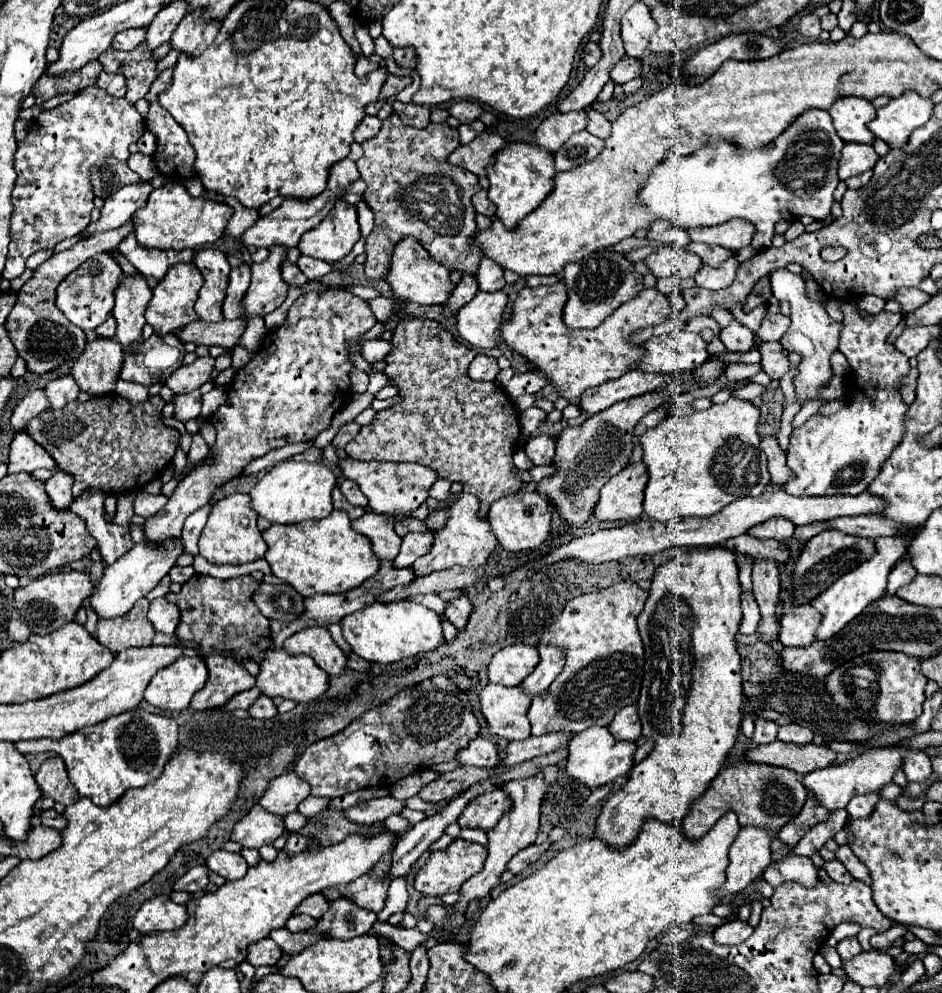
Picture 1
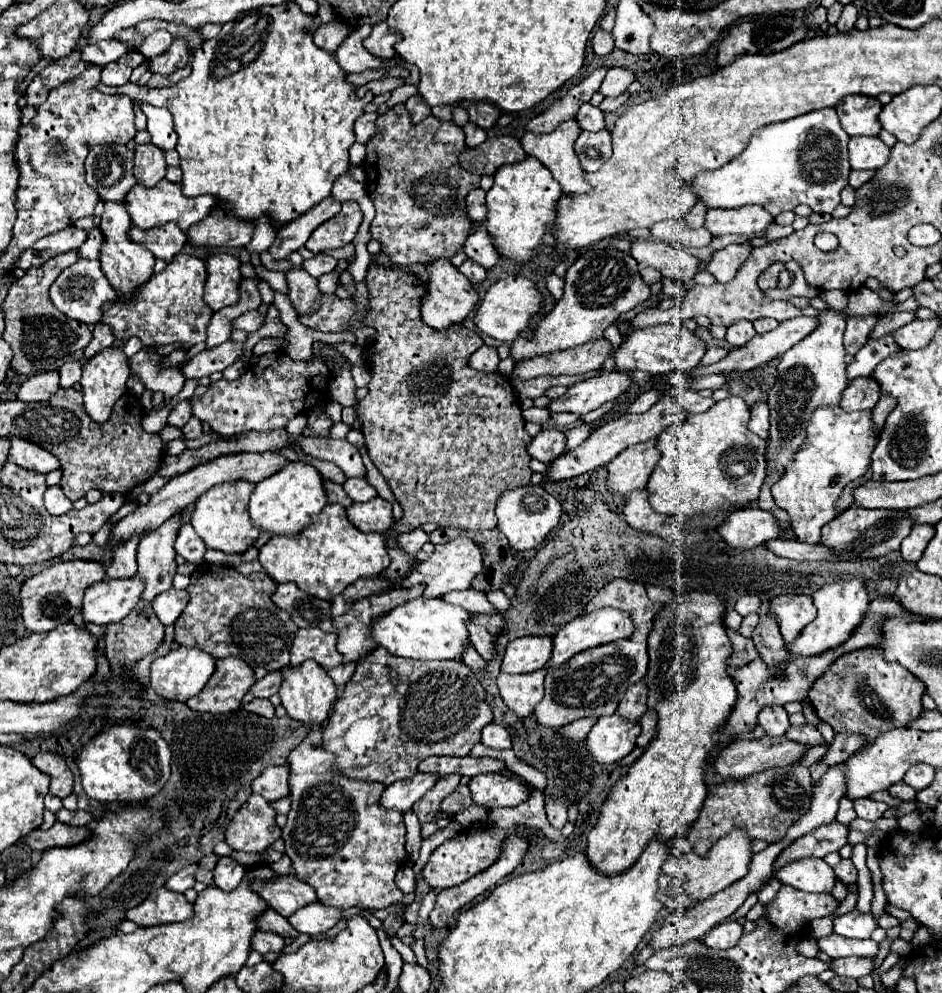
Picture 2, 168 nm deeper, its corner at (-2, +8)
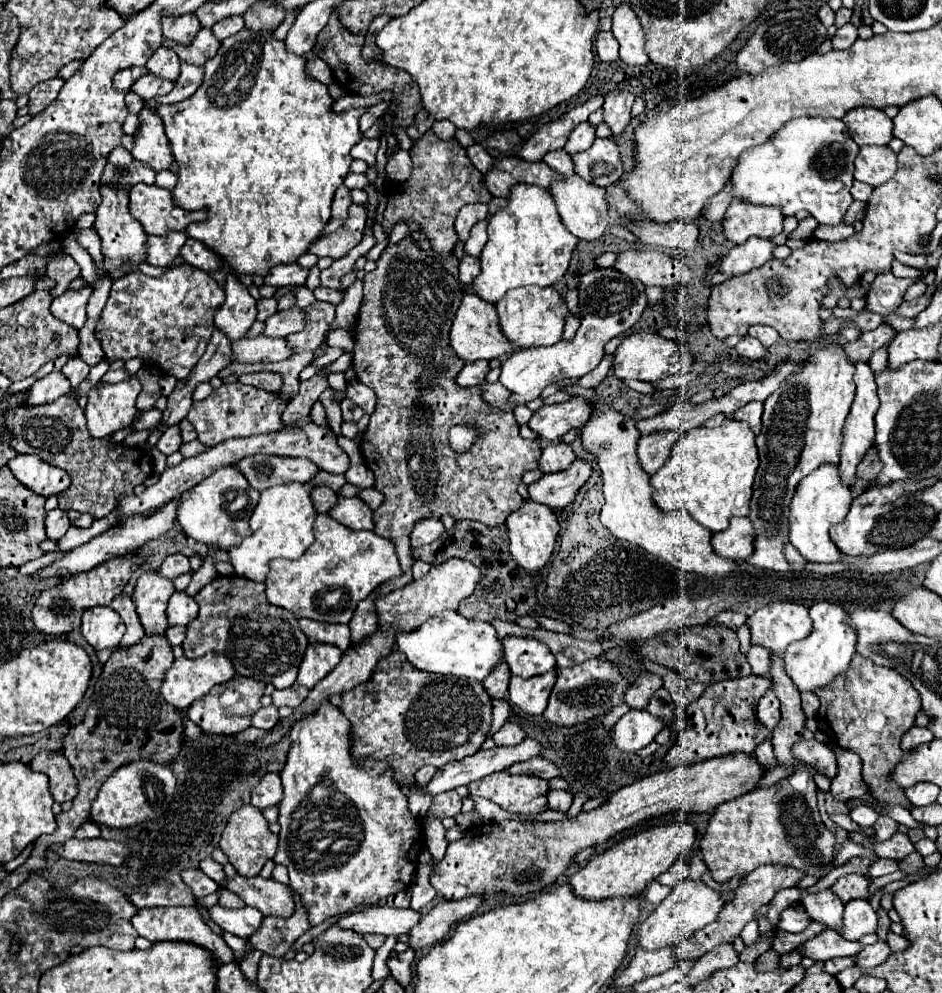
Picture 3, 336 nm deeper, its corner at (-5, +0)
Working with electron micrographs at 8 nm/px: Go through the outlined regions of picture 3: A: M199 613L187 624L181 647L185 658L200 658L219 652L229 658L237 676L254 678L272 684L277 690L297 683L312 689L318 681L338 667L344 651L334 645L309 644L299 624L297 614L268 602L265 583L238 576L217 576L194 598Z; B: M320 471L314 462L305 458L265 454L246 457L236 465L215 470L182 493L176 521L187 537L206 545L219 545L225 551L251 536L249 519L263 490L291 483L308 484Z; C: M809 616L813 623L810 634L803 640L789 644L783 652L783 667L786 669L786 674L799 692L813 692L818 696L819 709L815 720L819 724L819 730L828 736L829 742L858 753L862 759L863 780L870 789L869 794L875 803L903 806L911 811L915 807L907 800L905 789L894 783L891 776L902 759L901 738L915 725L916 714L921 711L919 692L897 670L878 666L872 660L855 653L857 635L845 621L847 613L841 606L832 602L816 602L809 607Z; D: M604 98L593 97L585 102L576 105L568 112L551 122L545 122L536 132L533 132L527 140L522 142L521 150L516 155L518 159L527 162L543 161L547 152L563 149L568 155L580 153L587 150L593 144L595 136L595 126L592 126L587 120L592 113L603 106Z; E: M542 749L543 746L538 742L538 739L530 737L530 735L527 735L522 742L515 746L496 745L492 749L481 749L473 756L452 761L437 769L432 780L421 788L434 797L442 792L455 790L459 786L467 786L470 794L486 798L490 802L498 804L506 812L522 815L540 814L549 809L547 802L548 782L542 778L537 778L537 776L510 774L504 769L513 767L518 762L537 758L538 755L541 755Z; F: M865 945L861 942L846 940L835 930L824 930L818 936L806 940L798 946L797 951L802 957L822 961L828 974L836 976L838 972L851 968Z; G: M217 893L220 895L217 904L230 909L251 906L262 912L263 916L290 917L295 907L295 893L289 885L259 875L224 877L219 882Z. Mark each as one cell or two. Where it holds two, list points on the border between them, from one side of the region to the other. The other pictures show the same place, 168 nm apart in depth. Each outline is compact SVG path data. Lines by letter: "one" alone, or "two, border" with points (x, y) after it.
A: two, border (309, 644), (299, 664), (296, 674), (297, 682)
B: two, border (236, 465), (245, 479), (260, 493)
C: two, border (855, 653), (842, 674), (827, 686), (819, 687), (814, 692)
D: two, border (587, 121), (582, 121), (567, 136), (563, 148)
E: two, border (503, 770), (472, 781), (468, 786)
F: two, border (856, 954), (833, 957), (822, 962)
G: two, border (219, 888), (231, 891), (246, 905)

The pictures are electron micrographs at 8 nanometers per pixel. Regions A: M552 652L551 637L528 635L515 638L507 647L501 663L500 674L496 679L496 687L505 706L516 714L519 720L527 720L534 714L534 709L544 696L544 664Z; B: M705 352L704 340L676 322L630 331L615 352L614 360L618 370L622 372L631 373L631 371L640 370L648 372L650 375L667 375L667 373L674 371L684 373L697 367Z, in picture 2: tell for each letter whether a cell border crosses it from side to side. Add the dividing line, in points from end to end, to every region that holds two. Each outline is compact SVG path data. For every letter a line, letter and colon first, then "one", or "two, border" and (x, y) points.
A: two, border (543, 669), (540, 668), (526, 673), (500, 672)
B: one

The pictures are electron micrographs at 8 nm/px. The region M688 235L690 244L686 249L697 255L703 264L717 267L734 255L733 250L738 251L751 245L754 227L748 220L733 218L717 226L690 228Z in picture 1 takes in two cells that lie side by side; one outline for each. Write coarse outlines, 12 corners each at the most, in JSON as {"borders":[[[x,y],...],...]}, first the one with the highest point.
{"borders":[[[733,218],[690,228],[692,242],[738,251],[751,245],[754,227]],[[690,241],[686,249],[703,264],[720,266],[734,255],[722,246]]]}

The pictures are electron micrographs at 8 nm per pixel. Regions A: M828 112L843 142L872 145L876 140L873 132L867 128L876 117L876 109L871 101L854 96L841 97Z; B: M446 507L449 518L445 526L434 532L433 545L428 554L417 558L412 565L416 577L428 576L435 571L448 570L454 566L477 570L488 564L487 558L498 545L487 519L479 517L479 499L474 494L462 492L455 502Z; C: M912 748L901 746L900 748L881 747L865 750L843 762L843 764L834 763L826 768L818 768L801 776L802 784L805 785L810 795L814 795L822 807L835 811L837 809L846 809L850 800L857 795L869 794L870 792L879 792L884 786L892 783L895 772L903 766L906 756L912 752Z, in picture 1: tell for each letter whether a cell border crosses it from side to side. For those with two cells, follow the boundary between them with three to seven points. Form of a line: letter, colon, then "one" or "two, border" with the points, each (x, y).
A: one
B: one
C: one

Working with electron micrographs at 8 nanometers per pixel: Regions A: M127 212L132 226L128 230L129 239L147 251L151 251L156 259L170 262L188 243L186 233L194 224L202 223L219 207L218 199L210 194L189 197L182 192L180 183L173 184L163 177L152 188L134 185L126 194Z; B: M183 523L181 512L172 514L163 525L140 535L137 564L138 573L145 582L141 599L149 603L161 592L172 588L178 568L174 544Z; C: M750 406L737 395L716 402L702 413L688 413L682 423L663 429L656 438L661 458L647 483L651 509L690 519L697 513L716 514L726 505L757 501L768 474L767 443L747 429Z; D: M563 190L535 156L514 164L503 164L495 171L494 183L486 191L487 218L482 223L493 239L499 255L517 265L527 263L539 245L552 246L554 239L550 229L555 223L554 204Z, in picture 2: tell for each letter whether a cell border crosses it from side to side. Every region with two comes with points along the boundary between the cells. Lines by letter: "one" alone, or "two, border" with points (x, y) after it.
A: two, border (132, 225), (143, 230), (150, 230), (165, 222), (173, 222), (185, 233)
B: one
C: one
D: one

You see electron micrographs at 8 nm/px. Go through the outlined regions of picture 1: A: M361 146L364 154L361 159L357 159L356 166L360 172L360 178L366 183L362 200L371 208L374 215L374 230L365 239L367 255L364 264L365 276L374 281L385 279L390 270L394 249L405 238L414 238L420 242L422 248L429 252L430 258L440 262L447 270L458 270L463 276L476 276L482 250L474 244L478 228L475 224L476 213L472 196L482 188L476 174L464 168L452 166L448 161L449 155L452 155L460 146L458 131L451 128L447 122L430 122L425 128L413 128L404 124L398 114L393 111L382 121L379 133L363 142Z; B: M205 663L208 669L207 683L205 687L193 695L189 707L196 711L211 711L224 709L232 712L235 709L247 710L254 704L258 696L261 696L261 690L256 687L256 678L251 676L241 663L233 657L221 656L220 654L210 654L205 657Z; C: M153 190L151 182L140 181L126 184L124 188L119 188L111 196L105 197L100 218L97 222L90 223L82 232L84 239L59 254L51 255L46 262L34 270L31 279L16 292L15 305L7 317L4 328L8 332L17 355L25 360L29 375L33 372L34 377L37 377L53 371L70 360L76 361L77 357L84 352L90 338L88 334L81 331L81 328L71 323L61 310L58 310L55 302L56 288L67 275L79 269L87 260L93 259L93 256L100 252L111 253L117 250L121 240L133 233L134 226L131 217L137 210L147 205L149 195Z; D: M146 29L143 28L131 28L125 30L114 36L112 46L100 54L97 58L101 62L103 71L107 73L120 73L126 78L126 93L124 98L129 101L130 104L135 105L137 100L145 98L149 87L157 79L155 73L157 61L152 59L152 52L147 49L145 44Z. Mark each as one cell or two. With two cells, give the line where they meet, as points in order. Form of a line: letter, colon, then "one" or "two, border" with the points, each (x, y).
A: one
B: two, border (255, 687), (239, 691), (224, 708)
C: two, border (130, 221), (127, 221), (121, 227), (98, 231), (84, 238)
D: two, border (143, 40), (132, 49), (127, 50), (111, 46)

